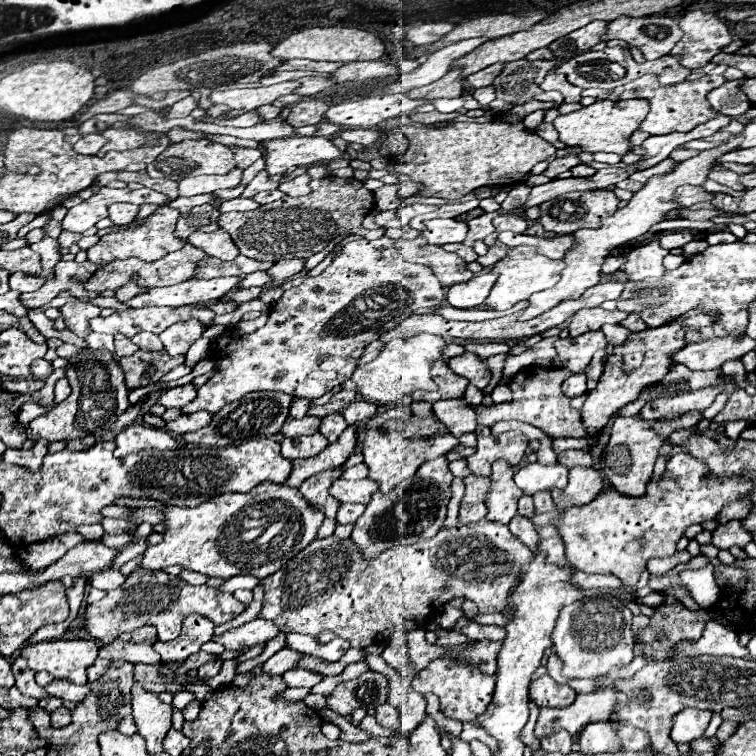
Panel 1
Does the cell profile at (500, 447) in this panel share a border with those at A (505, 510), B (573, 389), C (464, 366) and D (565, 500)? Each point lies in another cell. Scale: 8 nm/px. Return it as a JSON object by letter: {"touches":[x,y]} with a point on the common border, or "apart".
{"A":{"touches":[496,461]},"B":"apart","C":"apart","D":"apart"}

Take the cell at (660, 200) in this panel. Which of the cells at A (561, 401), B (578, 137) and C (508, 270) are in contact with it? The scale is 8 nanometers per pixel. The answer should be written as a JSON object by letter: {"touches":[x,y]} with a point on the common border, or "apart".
{"A":"apart","B":"apart","C":{"touches":[564,267]}}

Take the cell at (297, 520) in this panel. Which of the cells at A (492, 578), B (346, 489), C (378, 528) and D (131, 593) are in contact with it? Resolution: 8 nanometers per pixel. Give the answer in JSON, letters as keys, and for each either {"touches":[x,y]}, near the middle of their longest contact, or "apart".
{"A":{"touches":[289,559]},"B":"apart","C":"apart","D":{"touches":[150,569]}}

